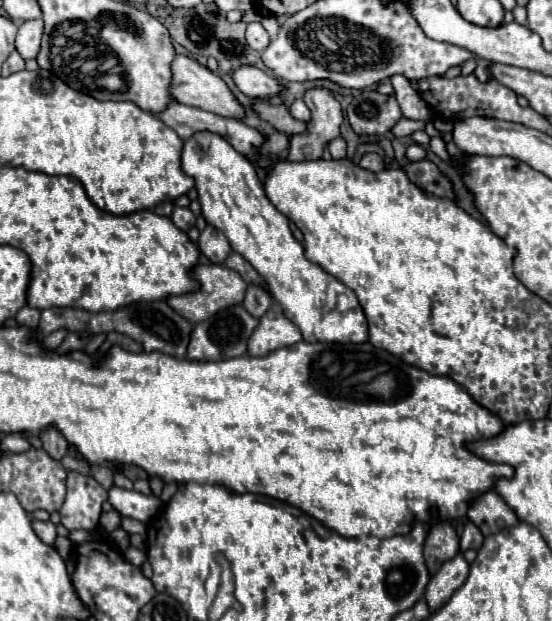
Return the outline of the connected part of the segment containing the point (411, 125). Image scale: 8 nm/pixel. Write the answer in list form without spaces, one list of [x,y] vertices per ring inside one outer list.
[[[401,119],[401,121],[391,129],[391,133],[393,133],[395,137],[407,137],[407,135],[419,131],[419,129],[425,129],[426,125],[427,123],[425,121],[409,121],[409,119]]]

